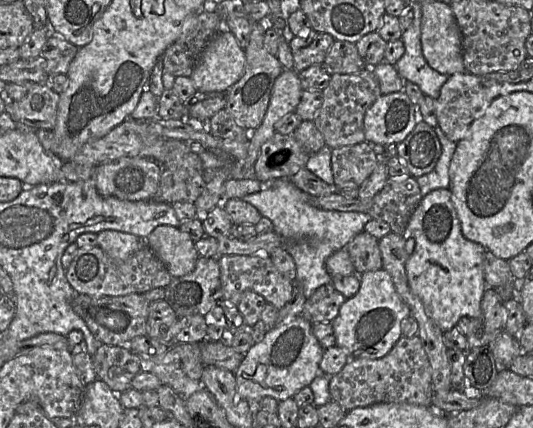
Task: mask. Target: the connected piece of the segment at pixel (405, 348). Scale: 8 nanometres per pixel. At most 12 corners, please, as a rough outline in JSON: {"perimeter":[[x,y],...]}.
{"perimeter":[[421,339],[380,359],[350,359],[329,378],[346,412],[378,403],[431,407]]}

